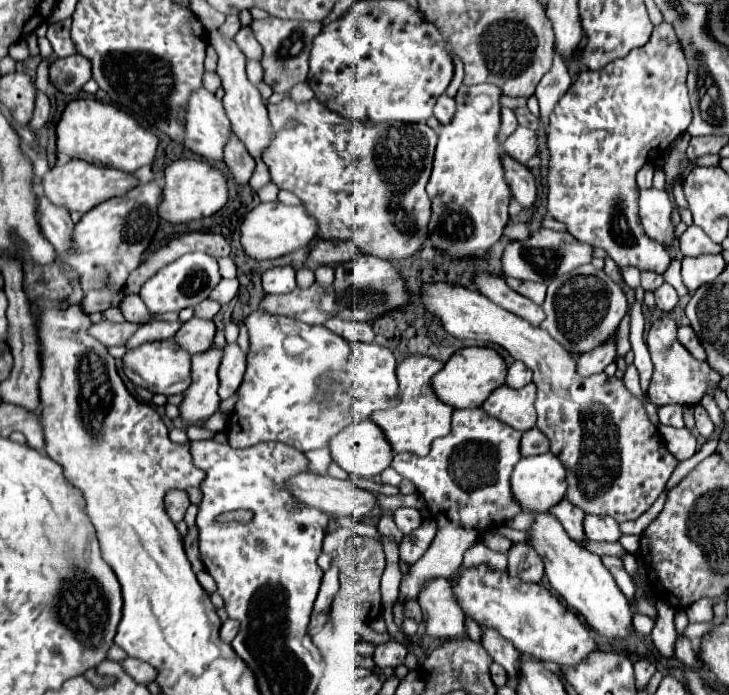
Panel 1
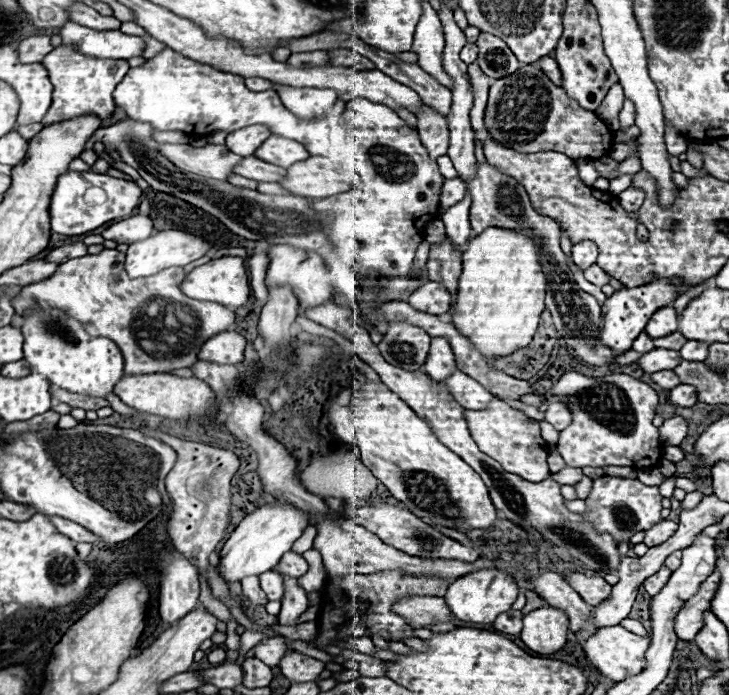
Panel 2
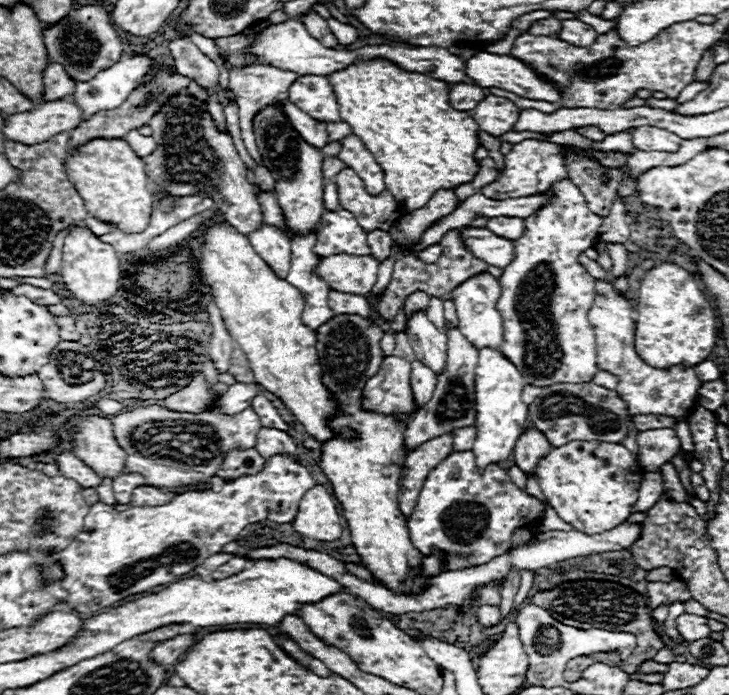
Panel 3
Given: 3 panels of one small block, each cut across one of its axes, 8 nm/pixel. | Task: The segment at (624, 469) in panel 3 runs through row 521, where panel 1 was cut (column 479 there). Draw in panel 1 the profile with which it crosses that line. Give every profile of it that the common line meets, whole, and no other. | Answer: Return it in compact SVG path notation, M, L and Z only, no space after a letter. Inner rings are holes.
M488 564L470 568L462 566L448 578L448 582L464 616L472 618L480 626L498 630L522 654L574 666L596 650L596 642L590 640L590 630L582 626L580 618L538 582L524 582L508 572L494 570Z

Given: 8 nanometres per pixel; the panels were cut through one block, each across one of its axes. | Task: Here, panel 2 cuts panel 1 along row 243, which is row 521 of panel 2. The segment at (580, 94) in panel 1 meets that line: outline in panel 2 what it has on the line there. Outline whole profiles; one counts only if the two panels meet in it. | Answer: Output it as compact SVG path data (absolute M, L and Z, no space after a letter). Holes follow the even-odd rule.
M602 476L592 482L592 490L588 494L586 502L586 512L582 518L586 522L592 522L596 530L612 534L616 538L616 544L630 540L640 530L648 530L656 522L662 520L660 510L662 510L662 496L658 494L658 486L646 486L640 480L630 480L630 478L620 478L614 476Z

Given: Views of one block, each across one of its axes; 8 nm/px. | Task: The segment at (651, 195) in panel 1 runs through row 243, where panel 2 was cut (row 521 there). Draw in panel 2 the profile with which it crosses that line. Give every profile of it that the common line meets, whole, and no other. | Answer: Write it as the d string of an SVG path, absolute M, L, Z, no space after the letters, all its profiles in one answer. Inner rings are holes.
M662 520L662 522L658 522L656 526L652 526L652 528L646 532L644 544L646 544L646 546L658 546L658 544L666 542L674 532L676 532L676 522L672 522L672 520Z

